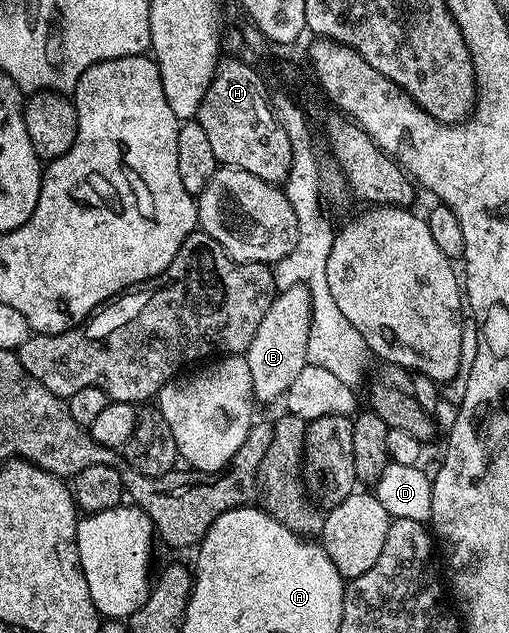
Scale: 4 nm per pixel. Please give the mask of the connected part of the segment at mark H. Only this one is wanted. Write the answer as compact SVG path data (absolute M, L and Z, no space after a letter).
M225 57L216 68L216 75L206 88L206 96L198 108L195 121L202 124L206 137L210 139L210 148L214 151L220 166L233 166L250 172L262 180L273 184L284 184L291 168L291 146L287 132L281 128L271 112L268 102L269 88L265 85L265 75L259 74L248 62L239 62L236 58Z

